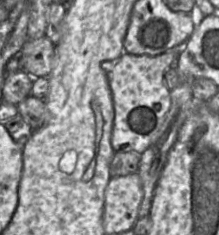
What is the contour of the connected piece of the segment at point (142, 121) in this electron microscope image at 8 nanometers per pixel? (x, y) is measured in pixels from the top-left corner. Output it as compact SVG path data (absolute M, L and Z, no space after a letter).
M179 44L158 55L133 55L123 52L116 61L102 63L113 100L111 145L115 152L142 154L156 138L171 105L170 91L164 82L164 73L171 65L176 64L184 45Z

